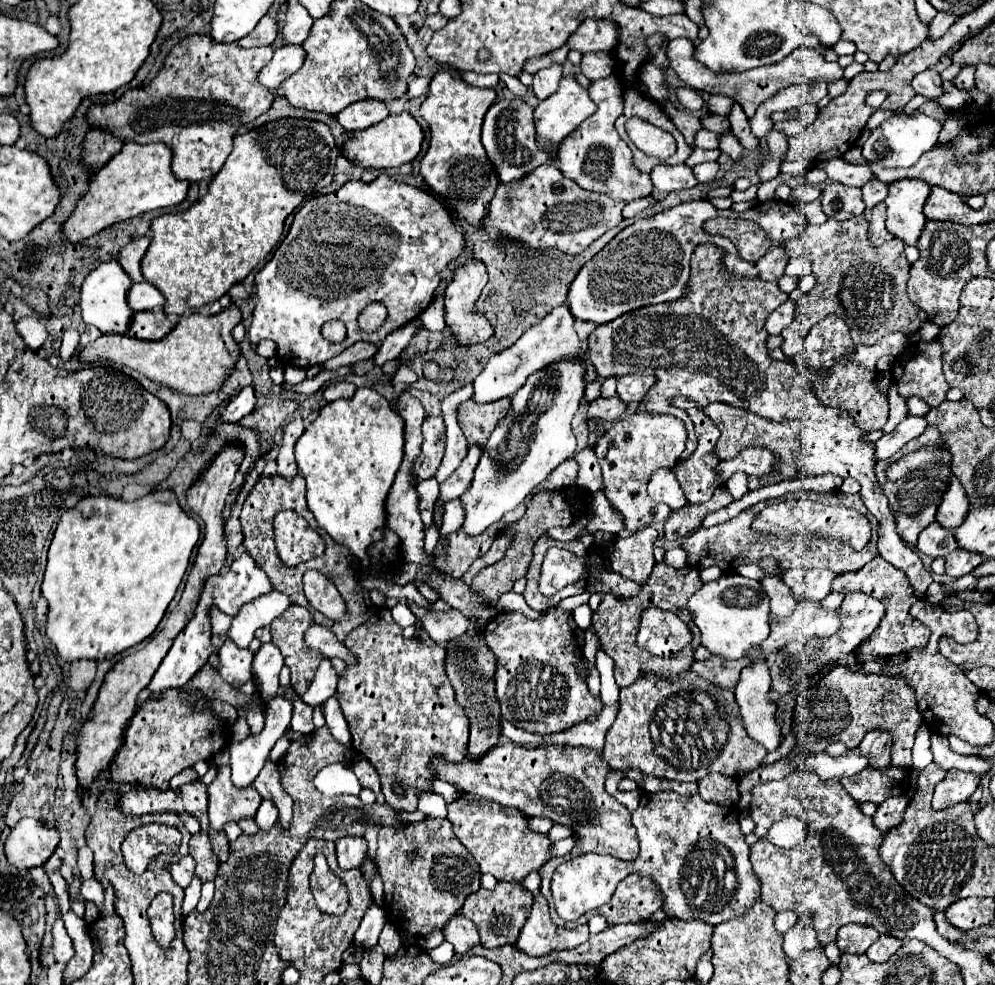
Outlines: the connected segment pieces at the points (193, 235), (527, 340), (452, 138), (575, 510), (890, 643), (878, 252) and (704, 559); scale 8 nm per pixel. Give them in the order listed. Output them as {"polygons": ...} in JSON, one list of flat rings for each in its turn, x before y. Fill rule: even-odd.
{"polygons":[[[280,118,280,120,274,120,266,126,260,126,260,128,254,128,250,132,244,132,244,134,236,134,234,136,234,148,230,152,230,156,226,158,222,170,216,174,216,178,210,182,208,186,208,194,204,198,200,198,196,204,192,204,188,210,184,212,176,212,176,214,162,214,158,216,150,230,152,230,152,242,150,242,150,248,146,250,144,258,142,258,142,276,152,282,152,286,156,286,162,296,166,298,164,302,164,312,166,314,174,314,174,316,182,316,186,312,192,312,196,308,200,308,202,304,210,304,214,300,218,300,222,294,226,294,230,290,232,284,244,280,262,260,266,260,266,256,276,248,280,236,282,236,282,228,284,228,284,220,286,216,298,208,308,196,316,194,318,190,326,188,332,178,334,178,334,162,336,162,336,156,338,156,338,148,336,148,336,142,332,138,332,132,330,128,324,124,324,122,318,122,318,120,302,120,302,118]],[[562,304,558,308,554,308,542,322,538,322,536,326,528,328,518,342,514,342,510,348,494,354,486,368,476,376,476,380,472,382,474,386,474,396,472,400,478,404,488,404,488,402,496,402,500,398,508,398,512,396,530,374,542,370,544,366,556,362,556,360,564,360,564,358,574,358,580,356,580,360,584,362,584,370,586,370,586,382,592,382,596,378,594,374,594,366,586,356,586,350,582,348,578,334,574,332,574,316,568,312,568,304]],[[440,70,434,74,430,92,420,106,420,116,428,122,432,136,428,152,420,160,420,174,446,208,470,226,480,226,480,220,486,216,492,196,496,194,496,186,500,184,480,142,482,118,494,100,494,90,476,88,462,78,454,78,448,70]],[[570,486,566,490,558,490,558,492,538,492,532,496,532,500,526,504,526,512,524,516,514,524,514,526,508,526,508,528,502,528,500,534,512,534,512,542,506,550,506,556,502,560,498,560,496,564,484,568,474,580,472,580,472,592,476,592,478,596,486,598,486,602,494,604,498,602,498,598,502,594,506,594,508,590,512,590,514,582,522,576,526,576,526,570,532,562,532,548,536,544,536,540,546,534,548,528,552,526,568,526,568,524,574,524,576,518,588,514,588,508,590,508,590,492,584,492,584,488,580,486]],[[876,556,874,560,870,560,864,568,856,570,856,572,838,574,832,580,832,592,840,592,844,596,850,592,864,592,868,596,878,598,886,608,880,628,876,628,876,632,872,632,872,636,868,636,864,642,860,642,860,646,854,650,854,654,860,662,866,658,870,658,870,660,872,658,888,658,888,656,900,654,904,650,922,648,928,642,930,630,910,616,910,606,914,602,918,602,920,598,916,598,916,594,912,592,912,584,910,584,908,576,904,576,904,572,900,572,892,564,888,564,882,556]],[[858,216,858,218,850,218,850,220,844,220,844,222,838,222,838,220,826,220,824,224,820,226,812,226,808,224,804,228,804,232,792,240,788,240,784,244,786,248,786,254,788,256,804,256,810,264,812,264,812,274,816,276,816,286,802,294,802,298,798,300,796,304,796,316,792,320,792,324,782,332,782,346,780,350,792,360,794,356,798,356,804,348,804,338,808,336,808,332,820,322,824,320,826,316,830,314,836,314,840,316,848,326,850,326,850,332,852,332,852,340,856,344,866,344,866,346,872,346,876,344,880,338,884,338,888,332,904,332,906,336,912,336,916,334,920,328,922,328,922,320,918,316,920,308,916,308,910,300,908,300,908,294,906,294,906,282,908,282,908,270,910,270,910,264,904,256,904,242,900,238,894,238,890,242,884,242,880,248,874,248,868,244,868,222]],[[758,502,750,508,746,508,744,512,740,512,736,518,718,524,714,528,698,528,694,534,690,534,686,538,686,542,682,544,682,548,688,552,688,562,686,566,690,568,710,568,710,566,718,566,724,572,732,572,736,570,740,564,758,564,762,558,774,558,780,568,788,570,788,568,798,568,798,546,808,546,808,536,796,536,792,540,774,540,772,536,756,536,756,532,752,532,750,524,754,520,754,516,760,512,760,508,766,506,764,502]]]}

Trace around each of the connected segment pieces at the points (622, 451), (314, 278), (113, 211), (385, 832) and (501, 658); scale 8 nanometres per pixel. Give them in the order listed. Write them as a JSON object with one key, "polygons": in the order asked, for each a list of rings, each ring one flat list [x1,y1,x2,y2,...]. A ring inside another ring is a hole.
{"polygons":[[[632,412,630,416,616,420,612,426,606,428,604,434,596,438,594,452,602,466,604,492,612,502,612,506,624,514,624,524,628,530,640,530,646,524,666,520,668,514,672,512,666,504,658,504,648,496,646,484,654,470,662,466,672,468,680,460,684,444,686,444,686,428,678,418,670,414,648,414,648,412,646,414]],[[378,176,370,184,350,180,332,194,308,200,296,212,294,222,286,238,276,248,272,260,266,262,266,266,256,274,258,302,248,328,248,338,252,344,272,340,278,348,278,360,286,366,298,368,322,364,358,340,380,346,390,332,412,322,426,310,426,306,434,300,434,290,440,284,438,272,460,254,464,242,464,234,454,226,446,208,440,206,430,192,400,184,390,176],[372,300,386,304,388,320,380,330,366,334,356,328,356,316],[330,320,342,320,346,324,348,336,342,344,328,344,322,338,320,328]],[[126,142,124,148,114,154,100,170,90,178,88,190,78,198,72,214,62,224,62,234,70,242,82,242,104,228,166,206,180,204,186,198,188,182,176,180,170,170,172,152,166,144,136,144]],[[426,818,420,824,408,824,404,830,396,830,396,832,394,828,382,828,378,832,376,862,380,868,382,882,384,882,384,908,386,912,390,910,392,924,396,924,408,936,422,938,436,928,442,930,446,922,462,908,466,896,480,888,480,868,476,866,474,856,456,838,456,834,452,832,452,824,446,818,444,820],[414,848,418,850,418,856,410,860,408,854]],[[552,608,536,622,530,622,522,612,502,612,486,624,484,640,496,656,494,682,502,718,516,728,552,734,600,714,602,702,590,694,576,670,582,640,576,634,576,622,570,612]]]}

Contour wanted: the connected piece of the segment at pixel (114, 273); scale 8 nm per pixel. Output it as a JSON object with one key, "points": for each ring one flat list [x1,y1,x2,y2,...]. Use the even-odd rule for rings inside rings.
{"points":[[118,260,100,262,94,270,90,270,88,276,84,278,82,290,80,290,80,308,82,308,84,322,96,326,104,334,110,334,110,332,124,334,128,330,130,318,134,314,132,308,126,304,126,292,130,288,130,284,132,284,132,280,130,280,130,276,126,276,126,272]]}

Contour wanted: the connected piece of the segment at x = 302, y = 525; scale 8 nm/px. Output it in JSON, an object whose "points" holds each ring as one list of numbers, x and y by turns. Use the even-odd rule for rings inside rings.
{"points":[[292,510,278,512,274,518,276,552,286,566,298,566,310,558,324,554,324,544,318,532]]}

